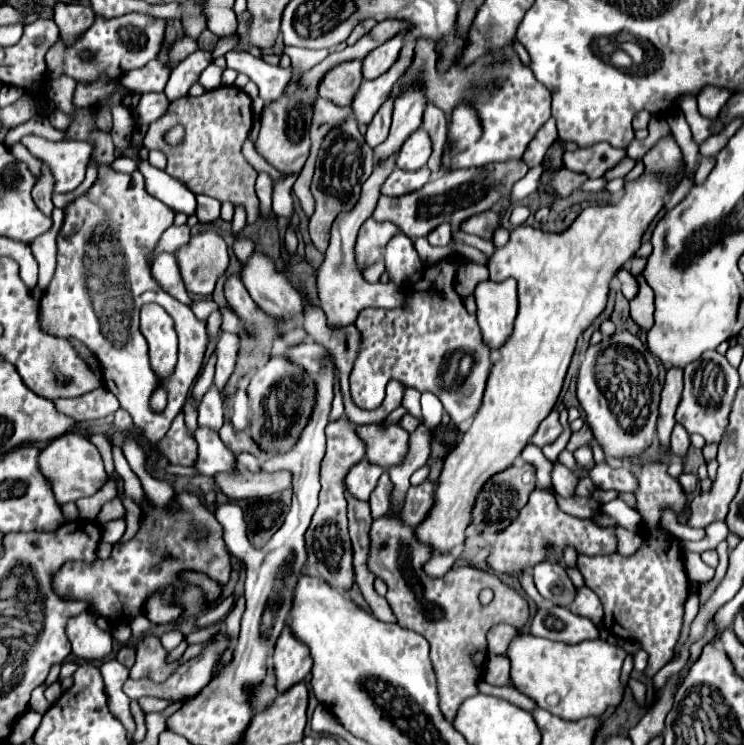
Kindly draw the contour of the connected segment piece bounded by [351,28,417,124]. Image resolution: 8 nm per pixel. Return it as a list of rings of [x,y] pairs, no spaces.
[[[411,28],[405,36],[403,50],[399,54],[399,60],[393,64],[393,68],[389,72],[385,72],[383,76],[379,76],[377,80],[363,82],[359,86],[357,94],[351,100],[351,110],[353,110],[353,116],[359,124],[369,124],[369,120],[375,116],[375,112],[381,108],[381,104],[389,98],[393,84],[397,82],[401,72],[405,72],[405,66],[411,64],[415,38],[417,38],[417,28]]]

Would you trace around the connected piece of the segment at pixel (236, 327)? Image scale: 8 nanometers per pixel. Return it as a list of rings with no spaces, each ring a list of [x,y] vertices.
[[[223,306],[223,308],[221,308],[221,316],[223,316],[223,326],[221,326],[223,332],[233,332],[233,334],[241,336],[243,324],[241,324],[241,320],[237,318],[237,314],[235,314],[231,308]]]

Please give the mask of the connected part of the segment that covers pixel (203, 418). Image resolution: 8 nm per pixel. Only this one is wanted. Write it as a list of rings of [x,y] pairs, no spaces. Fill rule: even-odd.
[[[215,384],[209,386],[199,404],[199,424],[213,430],[219,430],[223,426],[223,402]]]

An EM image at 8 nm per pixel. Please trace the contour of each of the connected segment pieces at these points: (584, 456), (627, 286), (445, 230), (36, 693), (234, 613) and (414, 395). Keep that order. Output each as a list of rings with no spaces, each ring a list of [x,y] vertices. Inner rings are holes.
[[[585,444],[585,446],[577,448],[577,450],[573,452],[573,456],[575,456],[575,460],[577,460],[581,466],[585,466],[585,468],[589,468],[589,466],[593,466],[593,464],[595,464],[593,454],[591,454],[591,446],[589,446],[589,444]]]
[[[621,268],[617,272],[617,280],[619,280],[619,288],[621,288],[621,294],[627,298],[627,300],[633,300],[639,292],[639,284],[637,284],[637,278],[633,278],[625,268]]]
[[[439,224],[427,238],[433,238],[433,244],[447,244],[447,238],[451,238],[451,232],[453,232],[453,226],[451,224]]]
[[[41,684],[37,690],[33,690],[33,694],[31,694],[31,702],[29,702],[29,708],[31,710],[37,710],[37,712],[41,712],[41,714],[45,714],[47,712],[47,708],[45,708],[45,688],[47,688],[47,684]]]
[[[240,596],[235,601],[233,608],[227,614],[227,617],[224,619],[224,623],[226,624],[226,632],[229,634],[230,640],[237,640],[240,631],[240,622],[245,611],[246,602],[244,596]]]
[[[407,388],[407,390],[405,390],[405,396],[403,396],[403,406],[409,410],[409,414],[417,416],[419,420],[423,420],[423,416],[421,416],[421,406],[419,406],[419,398],[421,398],[421,392],[419,392],[419,390]]]

